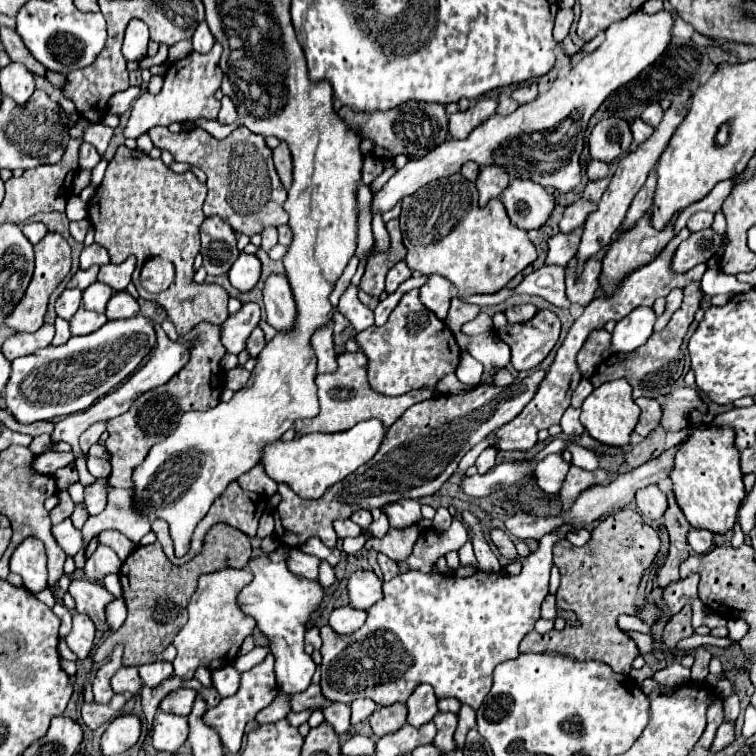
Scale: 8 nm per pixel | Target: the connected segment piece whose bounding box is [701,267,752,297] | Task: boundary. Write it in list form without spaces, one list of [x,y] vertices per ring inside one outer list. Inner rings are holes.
[[[719,267],[707,269],[701,281],[701,289],[705,295],[719,295],[719,293],[745,293],[752,287],[746,283],[739,283],[735,275],[723,273]]]

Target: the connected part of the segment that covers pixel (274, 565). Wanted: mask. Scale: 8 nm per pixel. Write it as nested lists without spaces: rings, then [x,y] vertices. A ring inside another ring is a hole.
[[[277,549],[271,555],[263,555],[249,561],[247,569],[255,577],[239,593],[239,607],[243,607],[247,615],[255,617],[257,627],[269,637],[269,647],[271,647],[271,653],[275,655],[277,687],[283,693],[295,695],[305,691],[311,685],[311,677],[315,673],[315,663],[311,655],[303,651],[303,645],[305,645],[303,635],[305,635],[307,619],[321,605],[323,589],[317,581],[309,581],[293,575],[285,565],[285,557],[287,557],[287,551]]]

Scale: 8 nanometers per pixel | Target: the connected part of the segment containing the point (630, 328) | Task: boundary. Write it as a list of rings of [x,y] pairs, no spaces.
[[[637,307],[627,317],[623,317],[613,331],[613,351],[629,353],[641,347],[653,333],[657,315],[651,307]]]

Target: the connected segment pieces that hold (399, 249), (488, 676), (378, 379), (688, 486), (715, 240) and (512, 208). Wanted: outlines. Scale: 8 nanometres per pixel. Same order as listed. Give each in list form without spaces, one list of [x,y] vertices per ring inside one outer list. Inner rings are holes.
[[[399,219],[389,221],[387,231],[391,235],[391,249],[387,253],[377,253],[369,259],[369,263],[365,267],[365,275],[361,277],[361,285],[359,285],[359,289],[363,289],[369,295],[375,295],[375,297],[379,297],[385,289],[387,271],[399,259],[405,259],[405,255],[407,255],[407,249],[403,245],[403,235],[399,229]]]
[[[565,525],[543,535],[539,549],[523,559],[523,571],[517,577],[485,575],[483,571],[477,571],[471,577],[407,571],[383,583],[385,597],[367,611],[369,617],[359,631],[339,635],[329,625],[321,627],[323,695],[329,701],[341,701],[347,705],[359,697],[369,697],[377,705],[393,705],[405,703],[417,685],[429,683],[439,699],[457,697],[461,703],[477,709],[493,685],[493,669],[507,659],[515,659],[519,655],[519,641],[533,631],[541,603],[549,593],[549,571],[553,565],[551,549],[567,531],[569,527]]]
[[[415,289],[403,295],[385,325],[361,331],[355,341],[367,357],[371,389],[383,395],[405,395],[413,389],[435,387],[445,375],[457,371],[461,359],[461,349],[453,333],[443,319],[419,301],[419,291]]]
[[[693,411],[689,439],[675,455],[675,469],[671,471],[673,491],[681,511],[695,529],[707,529],[711,533],[727,533],[737,521],[737,511],[745,499],[743,473],[739,465],[739,451],[733,445],[735,431],[723,427],[695,427],[705,423],[707,415]]]
[[[705,229],[699,233],[691,233],[675,251],[671,259],[671,271],[687,273],[699,263],[707,263],[717,249],[721,247],[721,235],[713,229]]]
[[[513,179],[501,197],[513,225],[533,231],[545,225],[555,209],[555,197],[541,185],[525,179]]]

